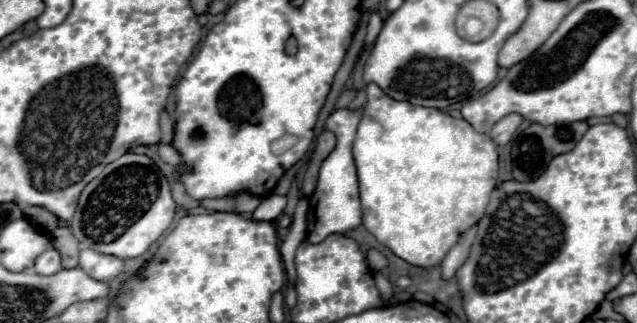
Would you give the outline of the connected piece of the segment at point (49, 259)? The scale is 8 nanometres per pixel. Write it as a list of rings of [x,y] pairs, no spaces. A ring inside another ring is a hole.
[[[48,248],[44,250],[36,262],[34,262],[34,268],[32,268],[36,274],[56,274],[58,270],[62,270],[62,264],[60,264],[60,252],[56,252],[54,248]]]

